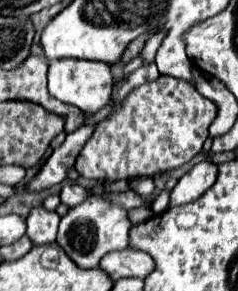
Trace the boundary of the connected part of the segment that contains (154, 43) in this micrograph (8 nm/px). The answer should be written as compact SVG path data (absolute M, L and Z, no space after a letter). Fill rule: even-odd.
M167 32L157 33L146 42L140 54L143 58L144 64L154 63L156 51L161 45L161 42L163 38L165 37L165 34L167 34Z

